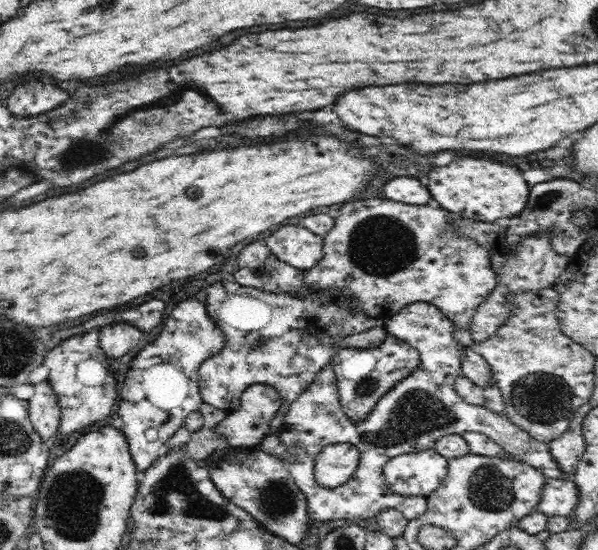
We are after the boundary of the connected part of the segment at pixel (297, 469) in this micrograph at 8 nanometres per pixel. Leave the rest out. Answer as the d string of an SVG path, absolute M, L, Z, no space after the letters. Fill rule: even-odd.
M426 302L408 305L396 315L388 317L384 329L418 350L421 363L410 377L399 381L381 397L366 419L352 422L340 405L335 372L330 364L326 365L314 377L308 389L291 403L278 432L289 453L291 476L306 496L311 520L321 523L331 519L370 519L383 509L390 508L398 509L408 521L420 517L427 510L427 496L394 493L385 482L383 467L398 455L435 448L442 437L452 433L485 434L512 458L538 469L546 479L564 475L552 457L548 444L535 441L534 437L519 429L506 416L506 412L494 413L485 405L472 405L454 390L454 381L462 374L466 347L454 339L454 324L438 307ZM338 443L350 443L360 450L358 469L346 483L334 489L320 487L314 480L313 460L320 449Z

